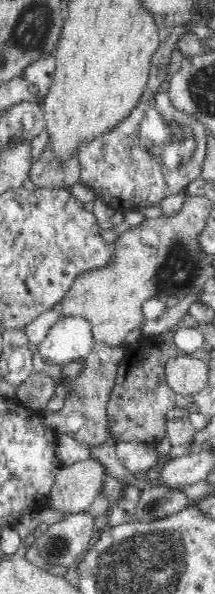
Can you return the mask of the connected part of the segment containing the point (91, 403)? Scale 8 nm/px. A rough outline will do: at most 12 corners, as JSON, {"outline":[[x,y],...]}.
{"outline":[[95,341],[64,408],[39,418],[86,445],[107,437],[107,404],[125,351]]}

